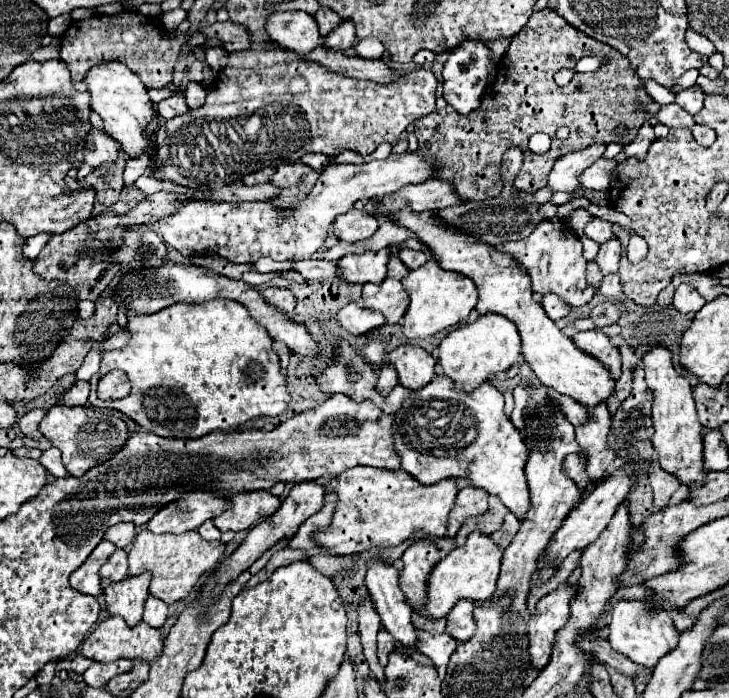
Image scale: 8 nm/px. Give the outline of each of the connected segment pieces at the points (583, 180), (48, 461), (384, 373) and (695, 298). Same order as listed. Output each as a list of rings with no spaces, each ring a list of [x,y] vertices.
[[[602,157],[600,161],[596,161],[594,165],[590,165],[582,175],[580,175],[580,185],[584,189],[592,189],[592,191],[602,191],[610,187],[610,175],[614,171],[618,163],[612,159]]]
[[[50,447],[42,453],[42,457],[38,459],[38,463],[42,467],[46,467],[54,477],[68,477],[68,471],[62,465],[62,453],[56,447]]]
[[[384,365],[384,367],[380,369],[380,379],[378,379],[378,383],[376,383],[376,391],[378,391],[380,395],[388,395],[396,385],[398,385],[396,369],[390,367],[390,365]]]
[[[682,283],[682,285],[676,289],[676,293],[674,293],[674,303],[672,303],[672,307],[674,307],[676,311],[680,311],[680,313],[686,313],[686,317],[692,319],[692,317],[704,307],[704,303],[706,303],[706,299],[700,297],[700,293],[698,293],[692,285]]]

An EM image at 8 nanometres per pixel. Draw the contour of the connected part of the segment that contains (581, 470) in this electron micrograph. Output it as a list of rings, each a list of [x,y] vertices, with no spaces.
[[[572,453],[572,455],[568,455],[566,459],[564,459],[564,471],[566,471],[566,475],[572,479],[572,481],[576,481],[576,485],[580,487],[580,491],[582,491],[582,495],[588,491],[588,487],[590,485],[596,485],[596,483],[602,483],[606,477],[602,477],[600,481],[592,481],[588,475],[586,475],[586,465],[584,465],[584,455],[582,453]]]

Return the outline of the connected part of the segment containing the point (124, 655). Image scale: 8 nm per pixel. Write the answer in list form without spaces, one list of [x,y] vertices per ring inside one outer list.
[[[106,617],[104,621],[100,621],[92,629],[92,633],[88,635],[88,639],[84,641],[84,645],[80,649],[82,657],[92,659],[92,661],[100,661],[100,663],[110,663],[116,659],[142,659],[142,661],[152,663],[160,653],[162,653],[160,629],[152,629],[144,621],[130,629],[122,617]]]

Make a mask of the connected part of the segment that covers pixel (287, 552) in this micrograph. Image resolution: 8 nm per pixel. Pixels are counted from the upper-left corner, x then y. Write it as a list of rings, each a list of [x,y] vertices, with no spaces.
[[[286,547],[286,549],[282,549],[282,551],[276,551],[276,553],[270,557],[268,565],[266,565],[260,573],[256,573],[256,575],[250,579],[248,587],[254,587],[254,585],[266,581],[266,579],[268,579],[278,567],[284,567],[284,565],[290,565],[290,563],[294,563],[294,561],[302,561],[302,559],[308,561],[310,555],[308,555],[308,553],[302,553],[302,551],[294,551],[294,549],[290,549],[290,547]]]

